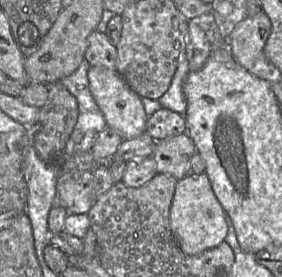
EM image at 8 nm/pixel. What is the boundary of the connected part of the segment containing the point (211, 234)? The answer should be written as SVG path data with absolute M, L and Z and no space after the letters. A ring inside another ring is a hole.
M205 172L185 176L176 183L170 208L170 229L178 247L187 255L199 255L219 246L227 236L224 209Z

